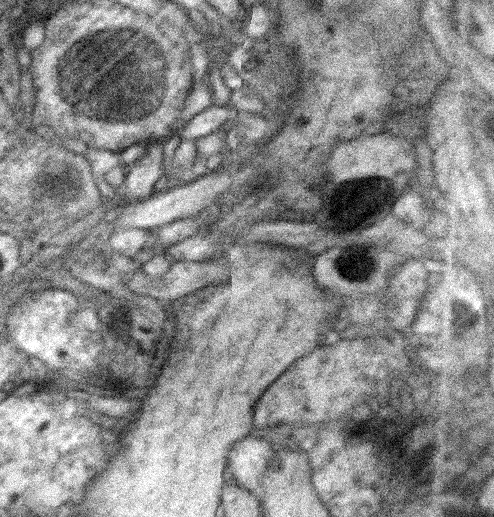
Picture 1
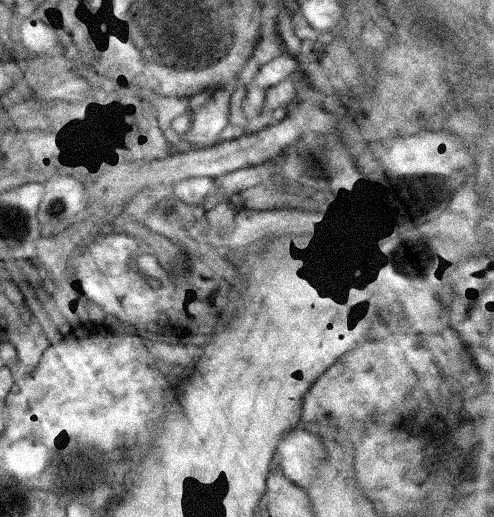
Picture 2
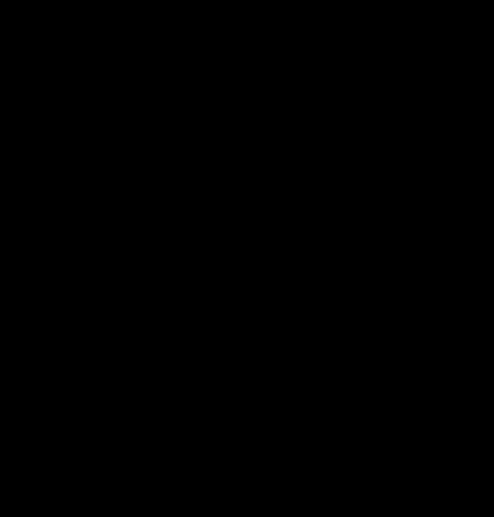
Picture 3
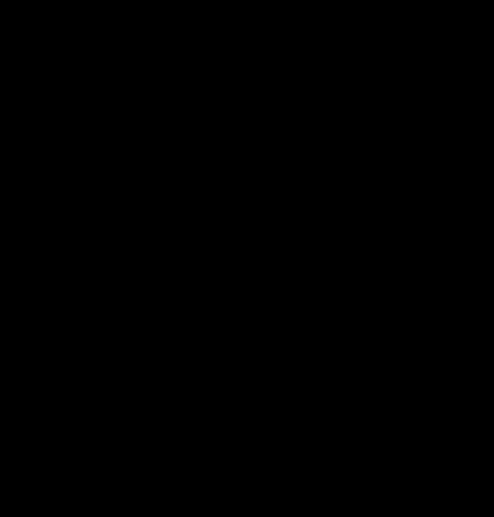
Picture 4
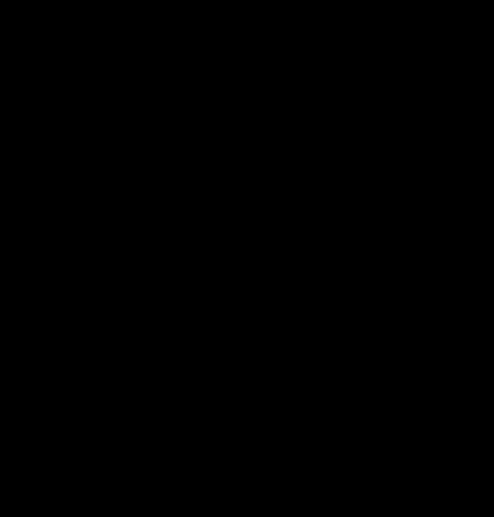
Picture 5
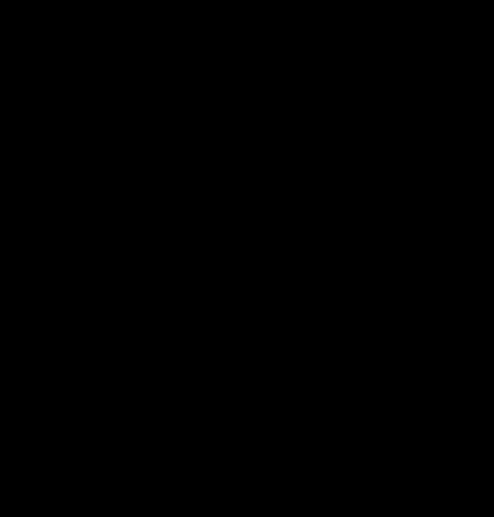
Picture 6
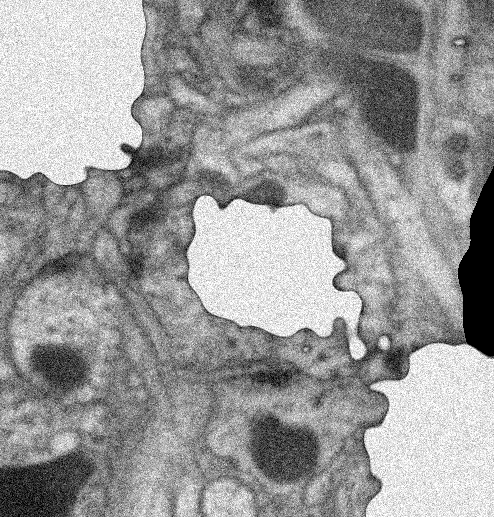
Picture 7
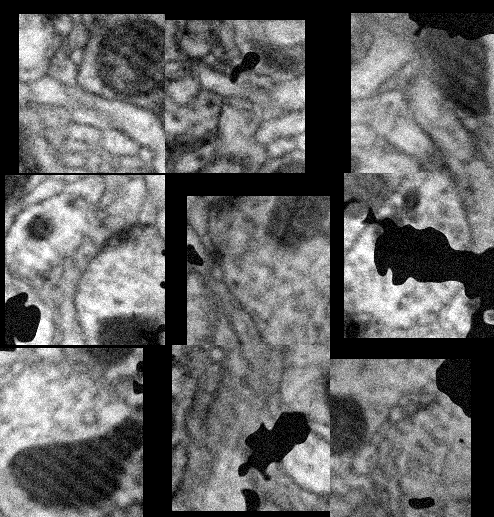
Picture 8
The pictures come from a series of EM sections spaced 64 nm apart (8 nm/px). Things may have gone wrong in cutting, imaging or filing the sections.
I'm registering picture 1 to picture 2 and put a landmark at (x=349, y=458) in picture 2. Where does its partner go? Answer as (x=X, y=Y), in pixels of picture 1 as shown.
(x=302, y=465)

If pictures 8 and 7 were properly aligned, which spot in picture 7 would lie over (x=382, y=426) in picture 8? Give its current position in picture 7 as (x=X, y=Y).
(x=335, y=458)

